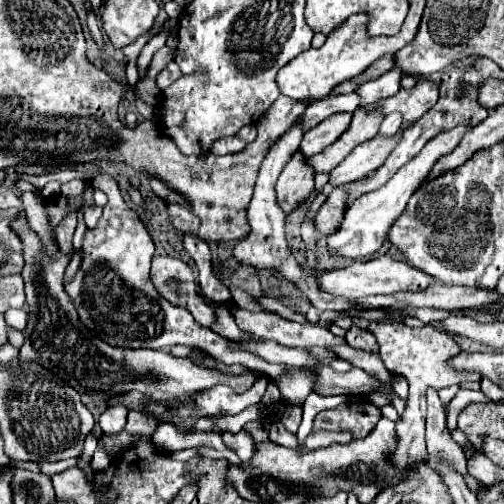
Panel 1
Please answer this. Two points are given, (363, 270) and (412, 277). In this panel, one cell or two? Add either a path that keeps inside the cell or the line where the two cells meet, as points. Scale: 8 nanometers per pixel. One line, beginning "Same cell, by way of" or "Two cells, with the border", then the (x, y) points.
Same cell, by way of (387, 273)

